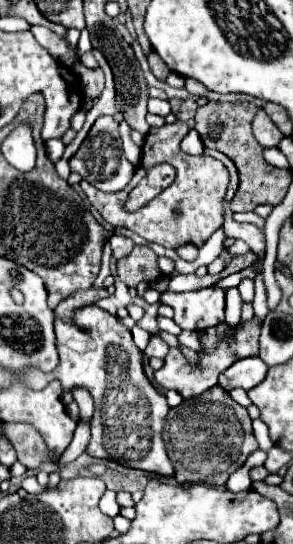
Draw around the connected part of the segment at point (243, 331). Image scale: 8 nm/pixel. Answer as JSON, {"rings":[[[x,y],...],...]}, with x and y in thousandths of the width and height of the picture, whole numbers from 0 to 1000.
{"rings":[[[874,583],[853,586],[853,590],[840,590],[840,597],[812,597],[812,605],[805,605],[812,612],[805,612],[805,623],[799,623],[799,627],[785,627],[785,631],[751,631],[744,619],[751,612],[765,612],[775,603],[775,596],[758,597],[758,594],[751,594],[734,601],[703,603],[689,612],[679,612],[696,645],[683,649],[676,671],[655,671],[608,638],[587,638],[587,642],[573,645],[567,660],[560,660],[560,675],[539,678],[539,682],[526,682],[526,700],[532,700],[553,715],[567,715],[567,719],[587,715],[587,719],[614,722],[621,733],[655,733],[655,730],[676,730],[683,722],[710,719],[717,711],[730,711],[744,689],[751,689],[765,678],[778,678],[785,671],[799,671],[799,667],[819,664],[819,660],[840,660],[840,656],[884,651],[881,619],[887,619],[891,599],[887,594],[874,590]]]}

